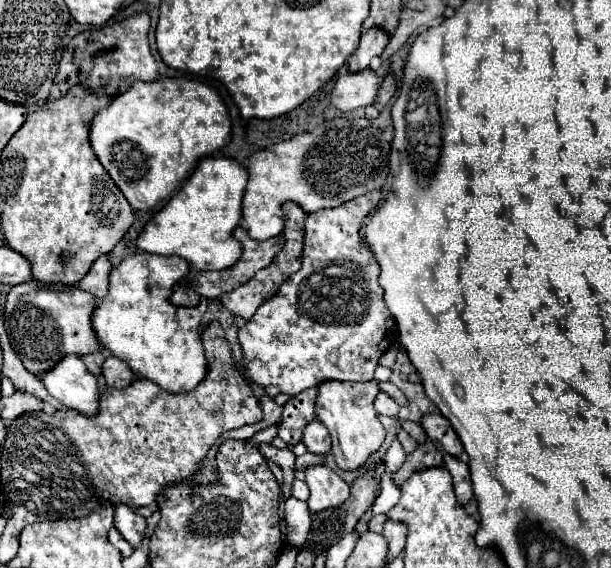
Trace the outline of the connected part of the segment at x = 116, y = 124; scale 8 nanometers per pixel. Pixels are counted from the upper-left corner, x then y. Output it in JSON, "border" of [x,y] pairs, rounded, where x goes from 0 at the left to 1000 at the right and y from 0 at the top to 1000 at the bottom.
{"border":[[[272,137],[216,148],[209,162],[190,169],[187,180],[157,204],[147,232],[151,261],[160,282],[170,289],[183,317],[209,349],[213,363],[223,370],[245,370],[262,352],[275,349],[295,331],[327,278],[360,264],[376,250],[376,243],[380,218],[363,169],[350,155],[308,137]]]}

